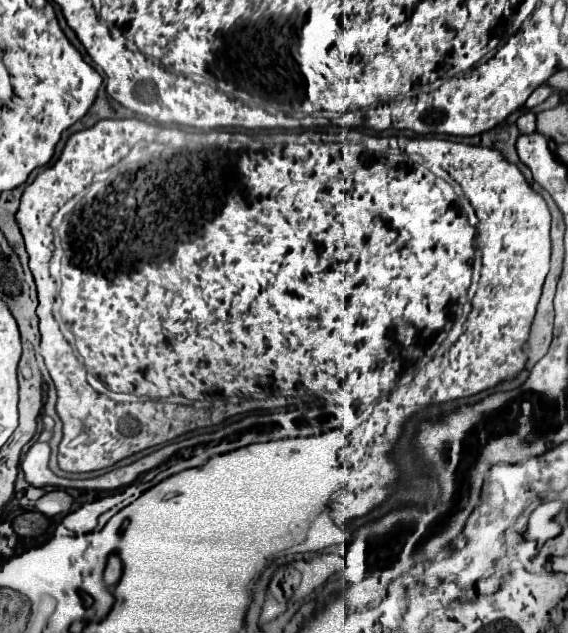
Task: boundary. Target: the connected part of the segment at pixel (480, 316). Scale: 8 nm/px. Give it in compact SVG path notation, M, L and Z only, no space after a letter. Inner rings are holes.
M138 118L100 120L100 122L94 124L92 128L72 134L70 140L68 140L66 146L64 146L64 152L62 152L60 160L58 160L52 168L46 168L44 172L40 172L40 174L36 176L36 180L34 180L30 186L26 186L26 190L24 190L21 197L18 212L16 212L16 220L24 238L26 251L29 255L28 266L30 266L30 272L32 272L32 276L34 276L36 292L38 292L38 308L36 308L36 316L38 316L38 328L40 328L40 354L42 354L42 358L44 358L46 370L48 370L48 374L50 374L50 378L52 378L52 382L54 382L54 386L56 386L56 394L58 394L58 400L56 400L56 414L58 414L60 420L62 420L62 432L64 432L64 438L62 438L62 442L60 442L60 446L58 446L58 466L60 466L60 470L72 472L72 474L84 474L84 472L104 470L104 468L110 468L110 466L114 466L116 462L120 462L120 460L124 460L124 458L128 458L128 456L132 456L132 454L138 454L138 452L148 450L148 448L166 446L166 444L174 442L174 440L176 440L178 436L182 436L182 434L188 434L188 432L194 432L194 430L200 430L200 428L206 428L206 426L216 426L216 424L220 424L220 422L224 422L224 420L228 420L228 418L232 418L232 416L236 416L236 414L244 414L244 410L274 411L276 409L299 407L302 404L310 405L318 400L323 402L334 402L335 413L337 413L337 406L344 406L344 410L348 410L341 419L346 419L346 422L348 419L350 425L348 429L343 428L342 433L345 436L344 438L350 436L350 460L354 460L354 480L370 480L370 488L374 488L374 484L376 484L376 500L382 500L382 502L388 498L388 492L392 490L394 482L398 482L398 476L400 476L400 470L398 470L398 466L392 462L390 452L392 452L392 448L396 446L398 438L402 436L404 424L406 424L414 414L418 414L420 410L424 410L424 408L428 408L428 406L432 406L432 404L452 402L452 400L468 398L468 396L474 396L474 394L478 394L478 392L490 390L490 388L494 388L496 384L500 384L500 382L504 382L504 380L516 378L516 376L524 370L526 360L528 360L528 358L526 358L526 352L524 352L524 344L526 344L528 334L530 334L530 326L532 326L532 320L534 320L534 314L536 314L536 306L538 306L538 300L540 300L540 294L542 294L542 284L544 284L546 274L548 274L548 270L550 270L550 248L552 248L552 246L550 246L550 210L548 210L544 198L542 198L538 192L534 192L534 190L530 188L530 184L526 182L524 174L522 174L514 164L510 164L510 162L508 162L498 150L494 150L494 148L468 146L468 144L452 142L448 139L437 137L383 137L379 135L368 136L368 134L360 134L360 132L350 132L346 142L328 142L328 133L326 134L325 132L313 130L304 131L300 134L293 132L272 134L270 131L267 132L264 130L260 131L259 134L240 134L240 132L238 132L238 134L228 134L228 132L224 130L220 130L219 132L218 130L214 130L214 132L196 134L196 132L185 132L179 128L148 124L148 122L138 120ZM107 170L108 180L103 180L102 184L100 184L100 182L94 184L94 177L96 179L97 174L98 176L101 175L101 177L102 174L104 174L105 177L105 172ZM93 185L102 186L102 190L98 192L98 188L96 188L96 194L90 196L90 212L88 212L88 210L80 210L80 214L76 216L76 220L74 220L74 224L72 224L72 228L70 228L69 219L73 214L76 214L76 209L75 207L65 207L64 204L70 200L72 194L78 194L78 192L82 192L84 188L93 187ZM128 188L130 188L130 192L134 192L134 200L142 200L142 208L134 208L134 204L130 204L130 200L128 200ZM106 220L110 220L110 228L102 228L102 224L106 224ZM70 240L98 240L98 262L94 262L94 272L90 269L83 269L70 264L71 258L74 255L70 246ZM48 260L50 260L50 274L48 274ZM59 298L61 304L60 309L57 313L52 313L52 304L59 300ZM442 340L458 340L458 342L456 342L444 356L430 360L428 366L426 366L424 370L420 370L408 386L398 386L398 380L400 380L404 374L410 372L410 358L406 358L404 352L406 352L408 348L412 348L412 346L426 346L426 348L432 346L432 348L434 348L434 344L436 344L436 348L438 348L438 344L440 344ZM88 374L96 375L100 380L104 380L110 392L130 392L130 394L138 396L138 402L132 402L132 404L116 404L116 402L108 400L106 396L96 394L96 392L90 388L90 384L86 382ZM172 394L182 394L182 396L186 396L188 400L198 398L198 394L202 394L202 400L204 400L204 398L210 398L210 396L220 396L220 394L226 396L226 398L239 396L240 398L251 397L257 400L250 400L250 398L248 398L248 400L240 402L238 406L226 408L224 412L220 412L220 410L196 410L196 408L184 406L184 416L180 416L180 414L174 414L176 406L172 406L172 404L165 402L165 399L167 399L168 396L172 396ZM374 402L378 402L378 404L376 404L374 410L372 410L372 420L368 420L369 418L357 418L357 412L364 410L366 406L370 406L370 404L374 404Z

